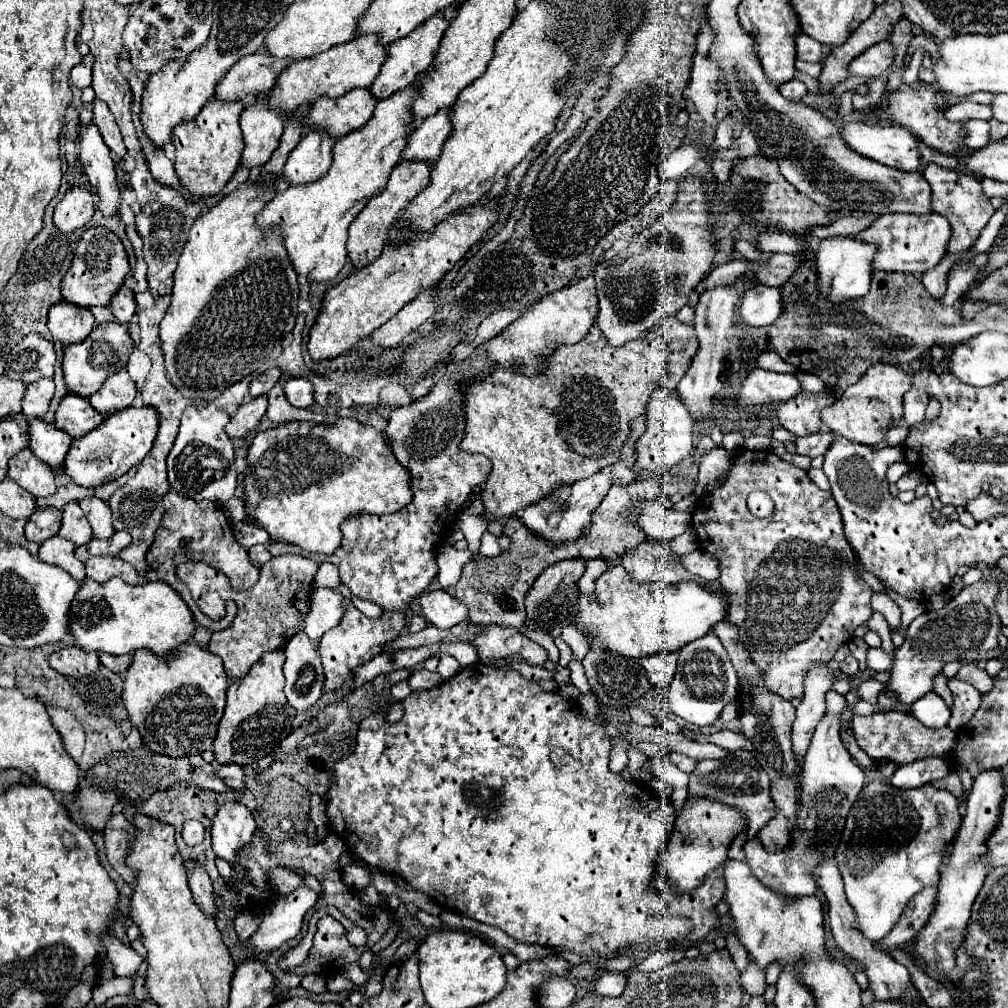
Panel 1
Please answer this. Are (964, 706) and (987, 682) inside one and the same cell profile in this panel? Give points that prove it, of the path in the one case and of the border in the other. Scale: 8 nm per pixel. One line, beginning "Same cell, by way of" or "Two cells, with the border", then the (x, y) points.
Two cells, with the border (954, 678), (970, 683), (971, 685), (973, 685), (973, 687), (975, 687), (975, 689), (978, 689), (982, 694)

